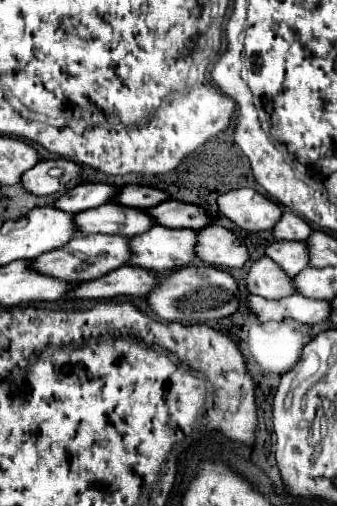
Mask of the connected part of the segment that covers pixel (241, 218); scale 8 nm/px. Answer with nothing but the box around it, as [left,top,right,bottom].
[216,189,282,231]

